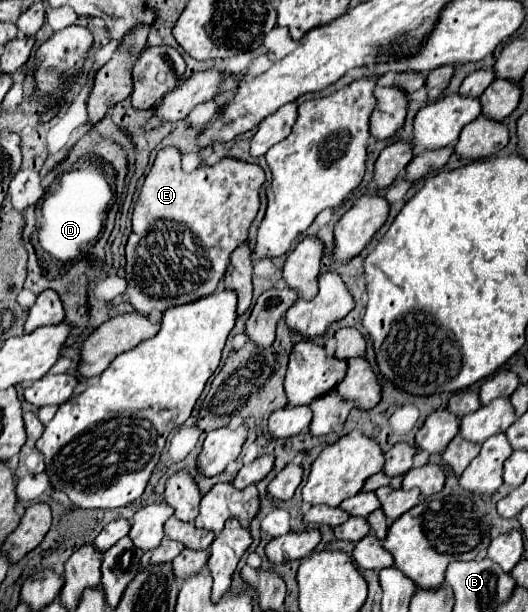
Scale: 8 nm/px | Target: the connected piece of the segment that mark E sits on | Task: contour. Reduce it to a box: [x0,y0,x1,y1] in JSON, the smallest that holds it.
[125,146,265,316]

